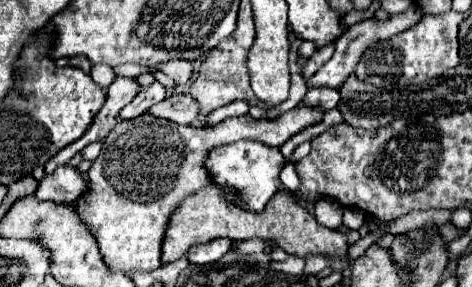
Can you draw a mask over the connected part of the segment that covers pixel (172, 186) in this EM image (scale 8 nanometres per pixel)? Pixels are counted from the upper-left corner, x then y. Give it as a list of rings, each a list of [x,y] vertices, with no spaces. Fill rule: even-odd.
[[[298,106],[274,120],[256,120],[244,114],[226,118],[212,128],[180,126],[148,114],[120,120],[88,170],[90,190],[78,200],[76,208],[96,236],[104,262],[112,270],[154,270],[162,266],[160,252],[172,208],[176,208],[184,196],[212,184],[212,176],[208,176],[208,168],[204,168],[204,160],[212,148],[244,138],[260,140],[268,146],[282,146],[294,134],[318,124],[322,118],[324,110],[318,106]]]

